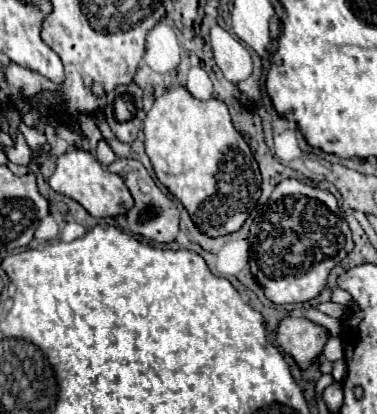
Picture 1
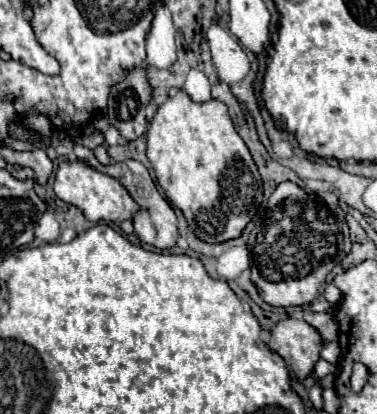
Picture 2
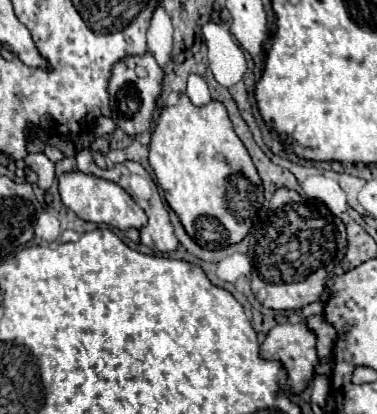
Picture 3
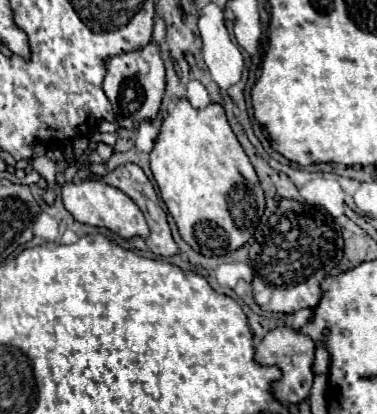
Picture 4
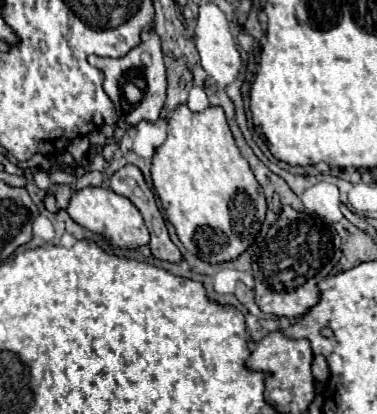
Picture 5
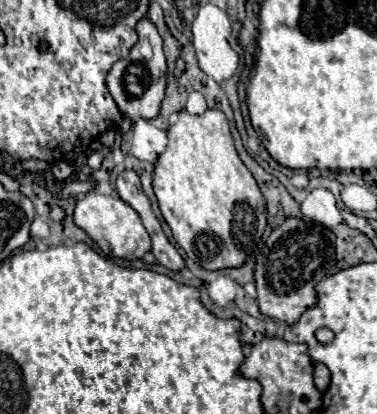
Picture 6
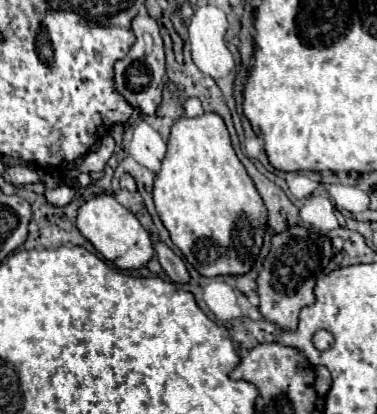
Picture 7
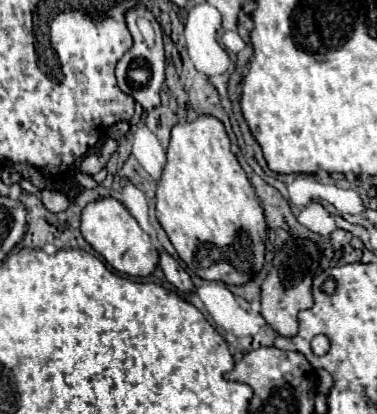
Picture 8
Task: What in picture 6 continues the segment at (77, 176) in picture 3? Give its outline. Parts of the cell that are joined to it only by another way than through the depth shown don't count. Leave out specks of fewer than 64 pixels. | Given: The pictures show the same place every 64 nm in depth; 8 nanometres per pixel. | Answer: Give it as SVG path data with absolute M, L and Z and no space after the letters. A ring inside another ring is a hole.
M92 190L88 196L84 196L82 200L76 202L74 222L98 244L98 248L106 256L122 258L122 260L138 260L146 252L150 252L150 236L144 230L140 216L136 214L136 210L132 206L124 204L124 200L120 200L120 198L98 194Z

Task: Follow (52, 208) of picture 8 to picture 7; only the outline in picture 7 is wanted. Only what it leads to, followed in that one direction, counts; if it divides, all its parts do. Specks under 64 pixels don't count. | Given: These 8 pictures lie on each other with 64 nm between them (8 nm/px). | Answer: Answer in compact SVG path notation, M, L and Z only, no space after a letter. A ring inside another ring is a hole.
M58 186L58 188L48 188L46 192L44 192L44 198L48 200L48 204L52 204L52 206L66 206L66 204L70 204L70 200L74 198L74 194L76 194L76 190L72 190L70 186Z

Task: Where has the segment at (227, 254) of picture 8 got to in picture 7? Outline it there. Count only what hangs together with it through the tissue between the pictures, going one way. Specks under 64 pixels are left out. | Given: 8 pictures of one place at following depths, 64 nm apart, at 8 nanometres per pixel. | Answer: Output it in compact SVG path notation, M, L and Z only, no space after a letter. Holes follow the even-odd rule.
M206 112L196 118L182 116L176 120L170 132L162 170L154 180L154 204L164 228L170 232L172 242L202 276L242 276L254 266L262 248L266 208L260 204L260 194L256 192L252 178L236 158L226 124L218 114Z

